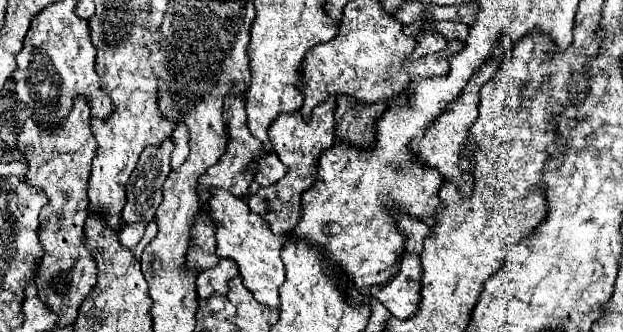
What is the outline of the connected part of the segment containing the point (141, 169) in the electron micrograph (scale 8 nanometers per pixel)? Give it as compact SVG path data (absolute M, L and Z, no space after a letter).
M167 137L163 143L159 145L151 145L147 149L143 149L139 163L135 167L135 171L129 177L127 183L127 203L123 207L121 219L125 221L125 225L137 223L137 221L151 221L155 217L157 207L161 205L161 187L167 179L167 173L171 173L171 153L173 153L175 145L171 141L171 137Z

